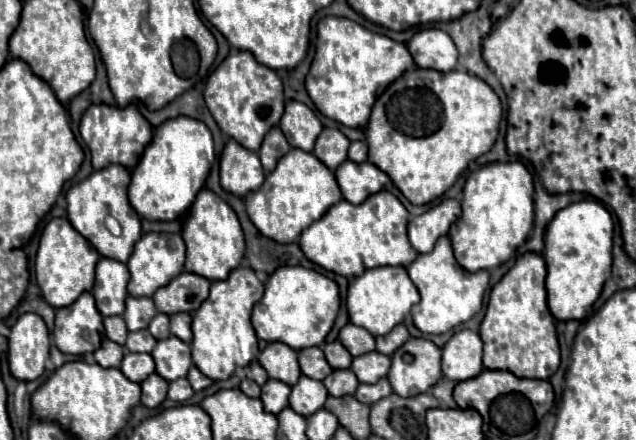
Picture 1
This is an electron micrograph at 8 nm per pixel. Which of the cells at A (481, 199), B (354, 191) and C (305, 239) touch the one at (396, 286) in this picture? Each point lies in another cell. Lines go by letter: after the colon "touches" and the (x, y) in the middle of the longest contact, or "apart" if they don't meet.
A: apart
B: apart
C: touches (378, 266)

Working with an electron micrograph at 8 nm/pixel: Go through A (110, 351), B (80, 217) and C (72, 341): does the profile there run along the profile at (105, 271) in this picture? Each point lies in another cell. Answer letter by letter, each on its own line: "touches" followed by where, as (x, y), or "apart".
A: apart
B: touches (114, 259)
C: touches (96, 305)

